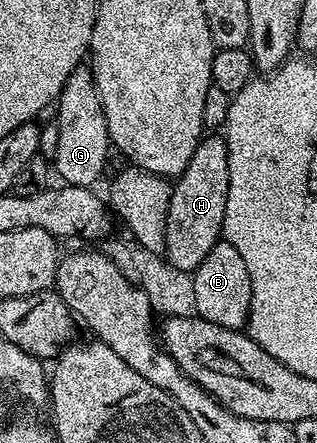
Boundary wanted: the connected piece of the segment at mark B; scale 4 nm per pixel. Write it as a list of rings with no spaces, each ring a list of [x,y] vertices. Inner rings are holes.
[[[219,239],[212,251],[204,255],[204,263],[193,271],[192,288],[196,290],[197,316],[208,319],[208,323],[220,323],[220,327],[239,331],[247,328],[252,307],[252,279],[240,251],[232,243]]]

